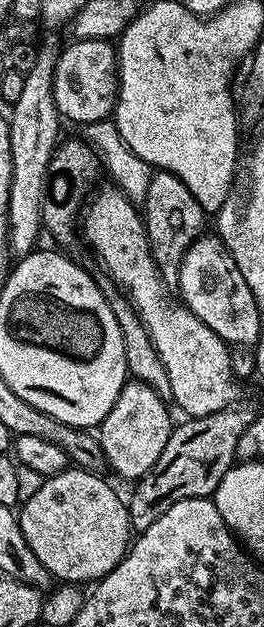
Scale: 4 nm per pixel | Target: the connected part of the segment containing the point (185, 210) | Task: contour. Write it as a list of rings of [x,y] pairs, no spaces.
[[[163,171],[153,172],[146,199],[142,203],[144,228],[148,231],[148,246],[152,248],[152,258],[158,267],[164,284],[172,287],[180,280],[180,268],[186,251],[205,232],[204,208],[190,195],[190,187],[178,179],[178,175]]]

